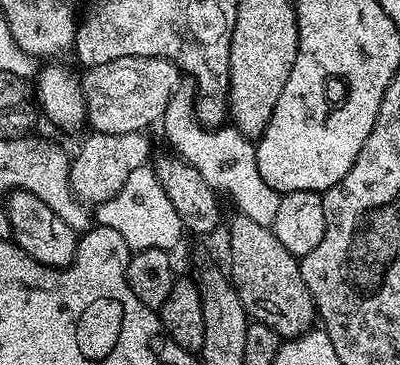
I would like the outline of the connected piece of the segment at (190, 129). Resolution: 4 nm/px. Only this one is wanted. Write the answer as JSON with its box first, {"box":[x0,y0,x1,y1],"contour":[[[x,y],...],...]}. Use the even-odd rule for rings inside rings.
{"box":[159,85,282,227],"contour":[[[188,85],[178,86],[159,123],[159,129],[165,133],[165,138],[169,141],[170,148],[173,149],[170,151],[187,164],[191,164],[191,168],[199,172],[199,176],[212,190],[233,198],[234,204],[237,205],[236,209],[240,213],[257,221],[258,224],[272,227],[282,193],[271,188],[267,180],[263,180],[257,163],[257,147],[254,139],[247,138],[232,128],[202,126],[197,118],[194,87]]]}

